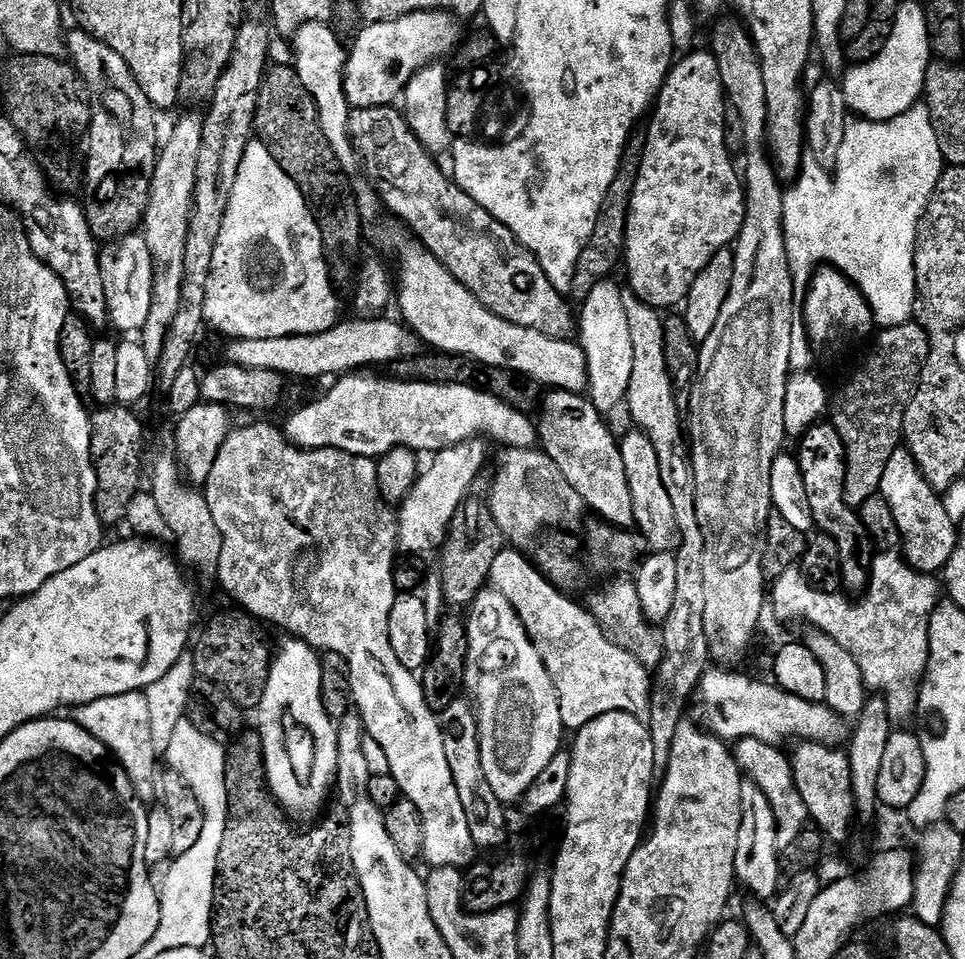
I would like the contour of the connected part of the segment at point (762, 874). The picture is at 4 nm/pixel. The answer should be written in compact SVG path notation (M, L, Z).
M744 778L742 779L740 829L738 830L738 846L734 854L734 866L739 887L742 886L746 891L753 892L757 896L753 896L757 901L771 901L781 891L779 854L781 855L776 843L776 816L772 813L772 807L766 796L762 794L760 787Z

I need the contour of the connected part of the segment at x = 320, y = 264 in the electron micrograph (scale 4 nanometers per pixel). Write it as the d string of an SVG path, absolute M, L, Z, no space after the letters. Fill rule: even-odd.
M258 138L249 140L246 154L242 154L242 166L238 166L238 178L234 178L234 190L230 194L230 206L226 206L222 234L218 234L218 246L214 246L204 303L207 327L216 327L224 338L233 340L313 336L330 330L338 323L338 316L336 294L328 275L330 269L328 259L324 257L322 234L308 201L296 183L284 173L282 166L274 162L264 143Z

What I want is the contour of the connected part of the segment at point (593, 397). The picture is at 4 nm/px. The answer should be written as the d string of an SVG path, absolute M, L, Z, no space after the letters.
M609 278L595 284L590 294L583 296L580 312L578 308L578 343L586 354L588 367L586 396L602 414L609 414L625 403L634 370L634 347L630 342L623 291L614 281Z

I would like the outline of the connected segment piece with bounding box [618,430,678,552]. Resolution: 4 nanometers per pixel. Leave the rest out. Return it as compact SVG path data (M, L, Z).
M631 430L624 438L619 439L622 464L626 469L627 486L630 488L631 504L634 510L633 523L640 530L639 535L645 538L652 552L665 552L677 539L677 520L670 496L662 484L658 458L654 446L641 430Z

